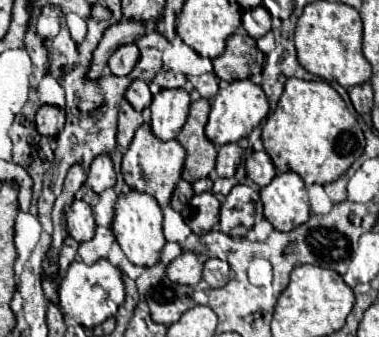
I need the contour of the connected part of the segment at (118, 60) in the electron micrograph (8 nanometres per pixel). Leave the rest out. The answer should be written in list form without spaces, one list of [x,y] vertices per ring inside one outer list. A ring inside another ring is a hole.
[[[134,43],[122,45],[108,59],[108,67],[110,67],[110,71],[114,75],[128,75],[134,69],[134,65],[138,63],[138,57],[140,57],[140,51],[138,51],[138,47]]]

